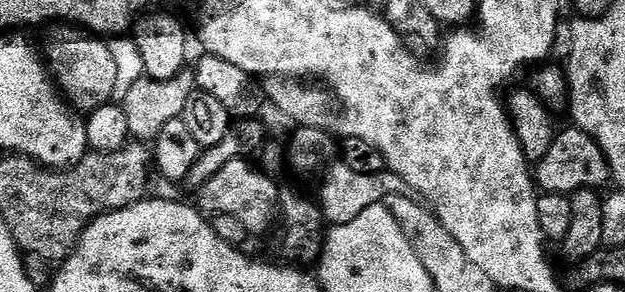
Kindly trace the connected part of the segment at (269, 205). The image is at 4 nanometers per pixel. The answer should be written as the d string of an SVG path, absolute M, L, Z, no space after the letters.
M235 159L224 166L219 173L214 173L210 181L198 192L198 207L205 216L229 215L242 225L246 225L249 236L264 235L273 230L278 219L278 190L271 183L269 176L259 166L251 167L248 159Z

